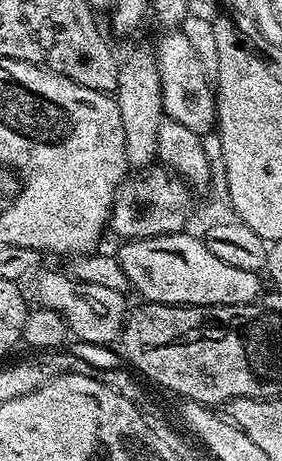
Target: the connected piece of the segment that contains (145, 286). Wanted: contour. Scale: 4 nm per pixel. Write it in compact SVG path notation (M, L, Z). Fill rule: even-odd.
M188 234L130 239L116 251L125 277L141 298L146 293L198 293L198 305L252 305L263 296L263 278L258 273L216 259L205 240Z

